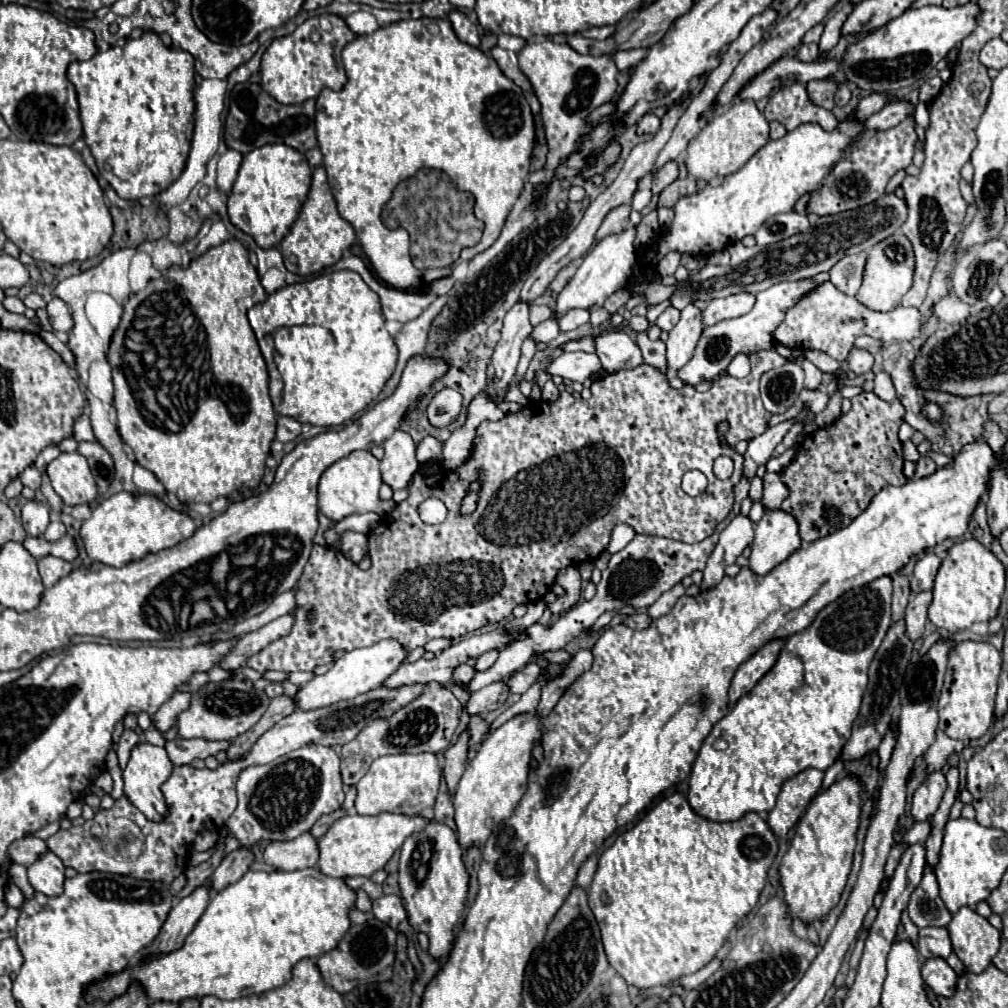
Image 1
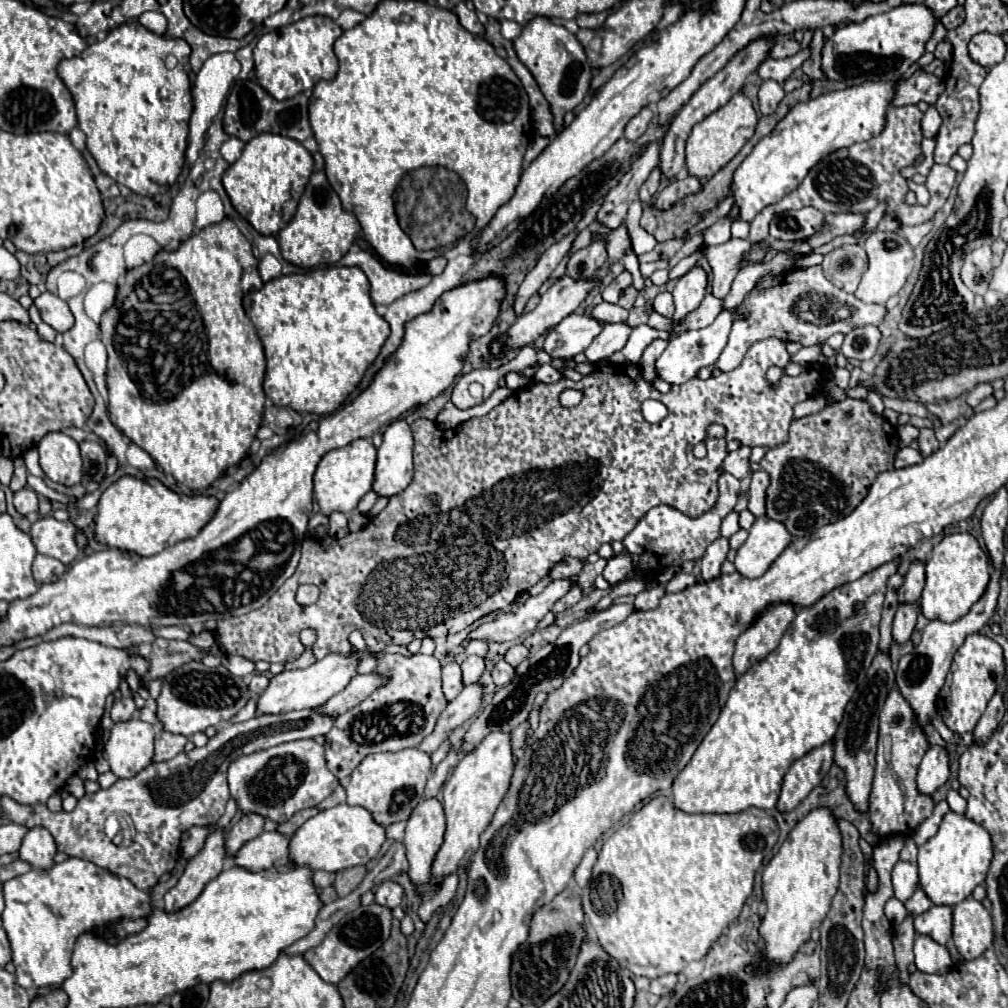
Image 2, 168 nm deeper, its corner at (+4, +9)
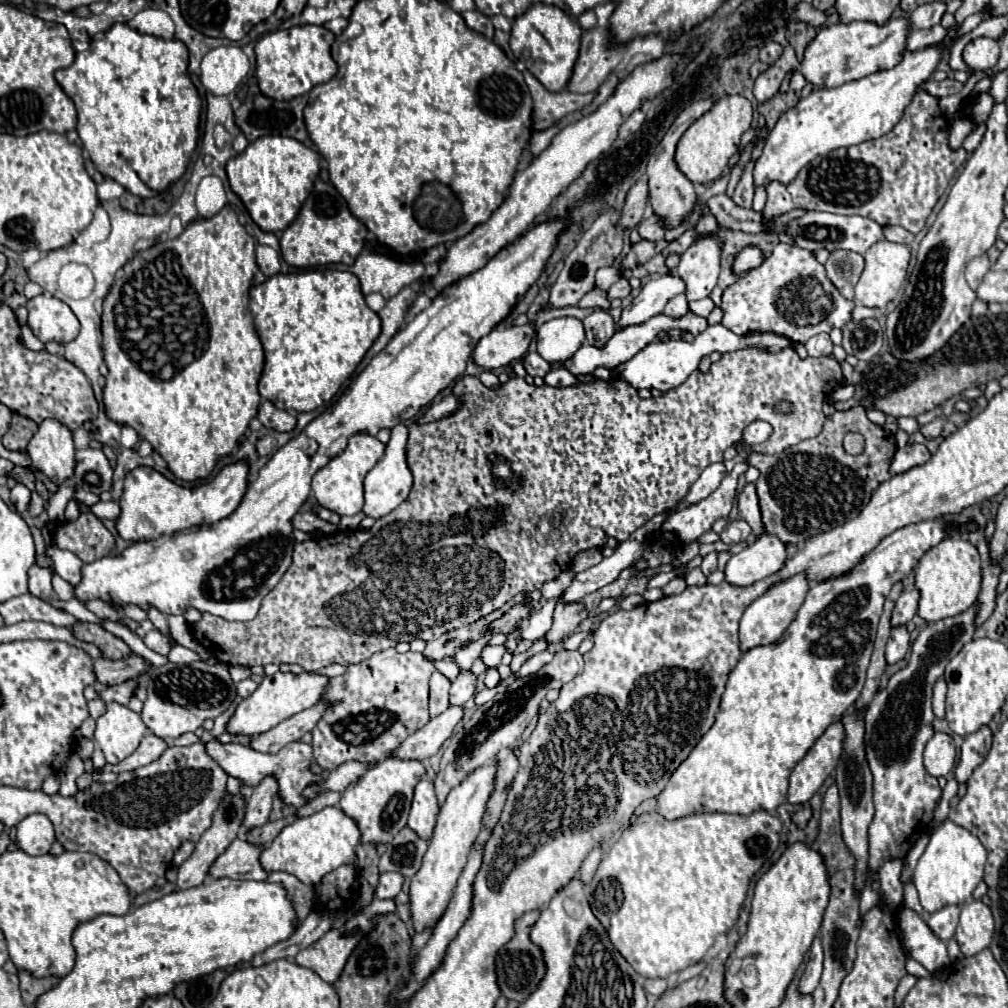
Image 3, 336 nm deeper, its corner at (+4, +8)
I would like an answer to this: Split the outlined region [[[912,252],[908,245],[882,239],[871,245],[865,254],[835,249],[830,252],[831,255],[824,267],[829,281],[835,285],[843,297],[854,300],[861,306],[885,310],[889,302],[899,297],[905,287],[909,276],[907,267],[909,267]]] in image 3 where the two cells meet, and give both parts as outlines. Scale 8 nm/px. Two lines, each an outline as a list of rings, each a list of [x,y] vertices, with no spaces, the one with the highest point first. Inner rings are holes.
[[[886,239],[871,245],[864,254],[865,268],[854,290],[854,302],[868,308],[885,310],[889,302],[899,297],[905,287],[909,276],[907,267],[909,267],[912,252],[908,245],[892,243]]]
[[[835,249],[830,252],[824,264],[826,275],[847,299],[854,300],[854,290],[865,268],[864,254],[846,249]]]

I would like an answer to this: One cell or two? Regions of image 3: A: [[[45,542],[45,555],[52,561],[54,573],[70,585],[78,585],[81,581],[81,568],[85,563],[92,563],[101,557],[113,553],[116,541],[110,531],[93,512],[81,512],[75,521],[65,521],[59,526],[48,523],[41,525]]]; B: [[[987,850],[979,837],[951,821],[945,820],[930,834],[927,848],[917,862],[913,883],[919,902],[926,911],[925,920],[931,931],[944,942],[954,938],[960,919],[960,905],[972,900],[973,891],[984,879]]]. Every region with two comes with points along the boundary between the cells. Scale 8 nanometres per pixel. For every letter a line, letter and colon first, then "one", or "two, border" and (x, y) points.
A: two, border (56, 526), (53, 529), (54, 542), (60, 548), (70, 550), (83, 563)
B: two, border (959, 906), (947, 904), (926, 914)

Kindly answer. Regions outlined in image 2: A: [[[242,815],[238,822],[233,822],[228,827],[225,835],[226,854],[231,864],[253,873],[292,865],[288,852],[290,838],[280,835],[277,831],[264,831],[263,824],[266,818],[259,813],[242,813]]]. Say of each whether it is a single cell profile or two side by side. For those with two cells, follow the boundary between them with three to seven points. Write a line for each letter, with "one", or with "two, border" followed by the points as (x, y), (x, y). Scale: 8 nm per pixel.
A: two, border (263, 831), (247, 840), (229, 858)

